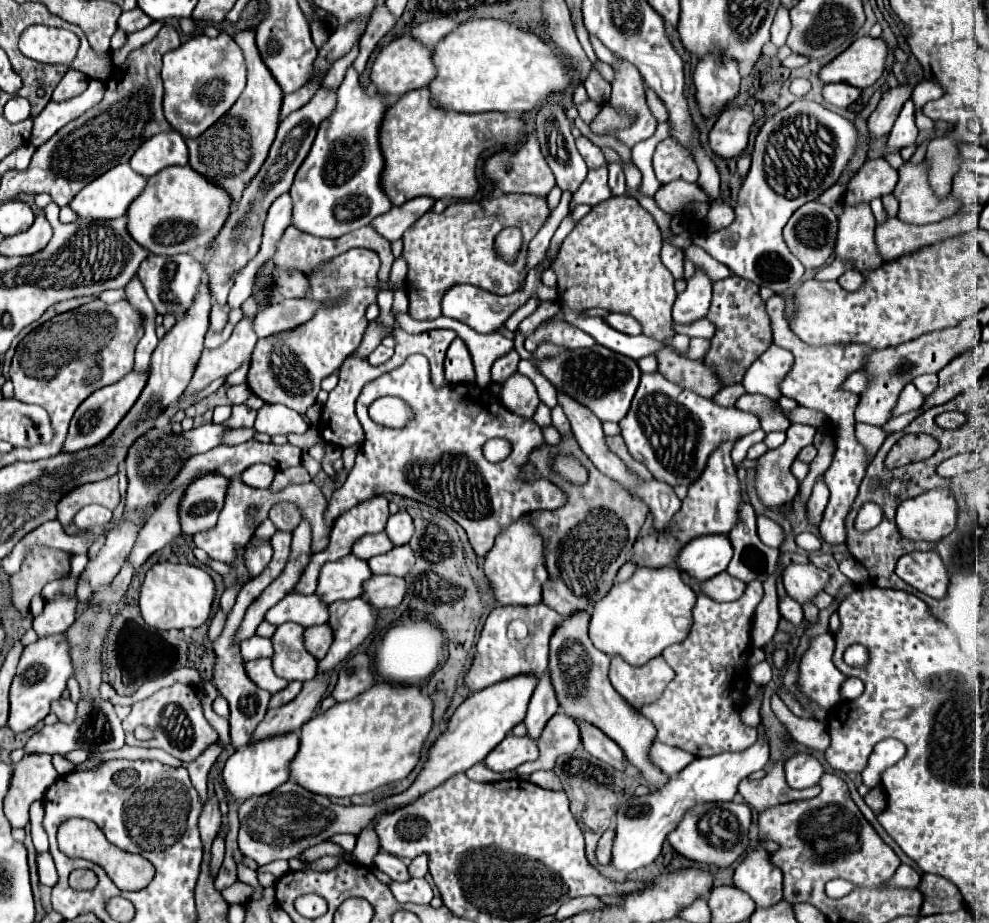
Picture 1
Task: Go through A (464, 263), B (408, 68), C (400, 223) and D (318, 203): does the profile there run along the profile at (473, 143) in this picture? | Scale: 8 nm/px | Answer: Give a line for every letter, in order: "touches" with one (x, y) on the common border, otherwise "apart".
A: touches (460, 199)
B: touches (410, 90)
C: touches (414, 198)
D: touches (382, 158)

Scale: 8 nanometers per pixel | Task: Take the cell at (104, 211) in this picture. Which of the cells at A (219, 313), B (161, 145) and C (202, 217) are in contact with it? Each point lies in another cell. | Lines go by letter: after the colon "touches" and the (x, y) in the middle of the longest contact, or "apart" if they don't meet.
A: apart
B: touches (136, 172)
C: touches (136, 197)

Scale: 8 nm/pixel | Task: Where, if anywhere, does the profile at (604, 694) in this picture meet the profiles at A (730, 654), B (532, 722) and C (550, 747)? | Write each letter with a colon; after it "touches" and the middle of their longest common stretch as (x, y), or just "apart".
A: touches (650, 722)
B: touches (554, 689)
C: touches (567, 715)

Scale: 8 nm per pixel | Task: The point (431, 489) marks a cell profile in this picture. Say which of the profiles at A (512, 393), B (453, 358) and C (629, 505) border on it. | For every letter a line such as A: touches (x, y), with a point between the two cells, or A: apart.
A: touches (510, 410)
B: touches (460, 382)
C: touches (541, 478)

